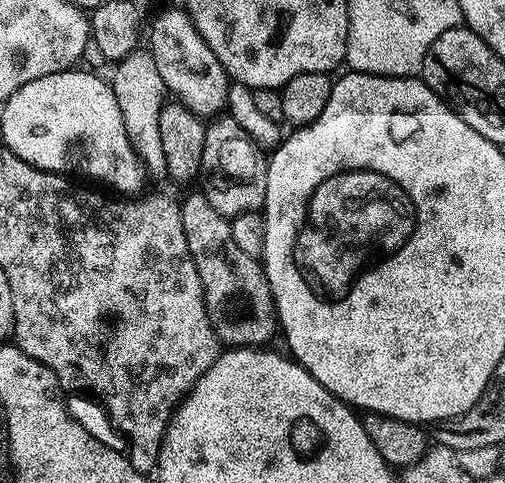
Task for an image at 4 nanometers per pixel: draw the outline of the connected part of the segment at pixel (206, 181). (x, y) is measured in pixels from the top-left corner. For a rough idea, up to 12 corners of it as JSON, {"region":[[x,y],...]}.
{"region":[[207,125],[200,192],[225,218],[266,205],[263,147]]}

